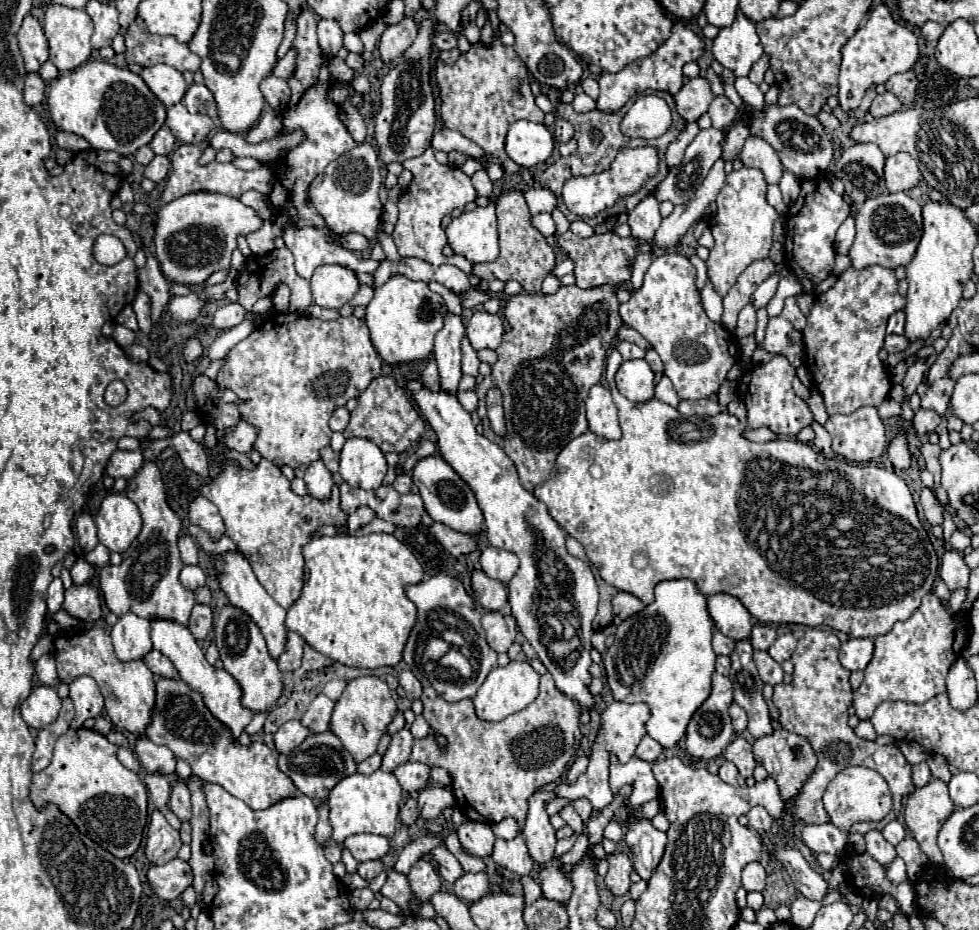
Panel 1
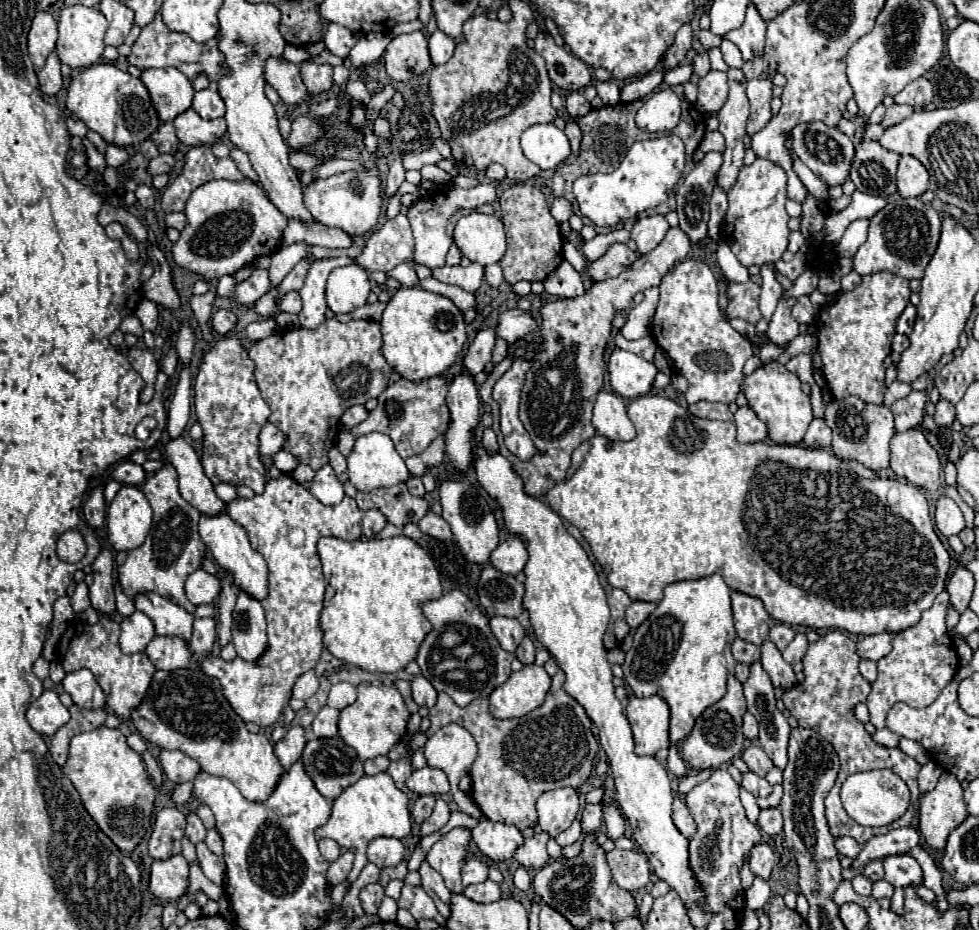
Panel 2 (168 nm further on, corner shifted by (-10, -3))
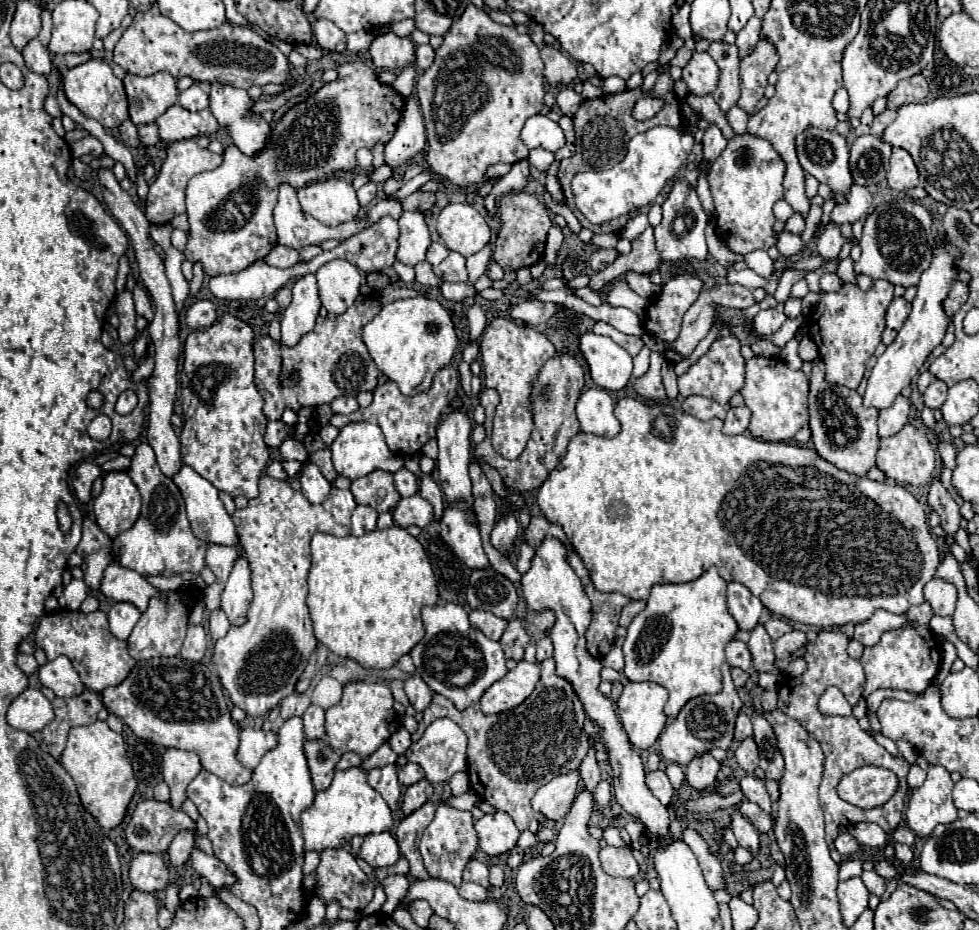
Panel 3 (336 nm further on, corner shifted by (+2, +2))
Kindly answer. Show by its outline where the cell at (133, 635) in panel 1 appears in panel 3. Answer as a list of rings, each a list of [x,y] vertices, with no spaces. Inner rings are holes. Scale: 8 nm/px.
[[[115,602],[109,612],[109,630],[115,638],[121,638],[121,640],[127,640],[133,626],[137,624],[137,618],[141,618],[141,612],[129,604],[129,602]]]

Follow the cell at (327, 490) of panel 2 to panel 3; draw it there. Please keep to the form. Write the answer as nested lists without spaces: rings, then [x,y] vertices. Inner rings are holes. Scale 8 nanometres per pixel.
[[[309,462],[303,468],[303,474],[299,480],[301,480],[301,492],[311,504],[321,504],[329,496],[331,484],[325,480],[321,470],[317,470],[317,466],[313,466],[313,462]]]

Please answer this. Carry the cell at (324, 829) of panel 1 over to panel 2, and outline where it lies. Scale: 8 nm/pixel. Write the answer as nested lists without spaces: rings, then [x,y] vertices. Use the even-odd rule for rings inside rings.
[[[321,839],[321,841],[319,841],[319,851],[321,851],[321,855],[323,855],[329,863],[333,863],[333,861],[341,855],[341,847],[339,847],[333,839]]]

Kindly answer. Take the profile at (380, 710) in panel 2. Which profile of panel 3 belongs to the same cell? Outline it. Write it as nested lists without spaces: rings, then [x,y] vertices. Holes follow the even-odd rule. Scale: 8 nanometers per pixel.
[[[347,682],[343,688],[343,698],[339,704],[325,712],[325,730],[329,744],[341,752],[355,752],[361,758],[371,756],[389,736],[399,728],[399,718],[393,710],[391,688],[383,682]]]

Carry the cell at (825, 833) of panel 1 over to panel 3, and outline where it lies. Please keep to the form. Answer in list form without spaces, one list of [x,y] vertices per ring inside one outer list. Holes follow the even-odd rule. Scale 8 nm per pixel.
[[[839,834],[833,844],[835,844],[835,848],[839,850],[841,856],[849,856],[849,854],[859,850],[859,844],[857,844],[857,840],[851,834]]]

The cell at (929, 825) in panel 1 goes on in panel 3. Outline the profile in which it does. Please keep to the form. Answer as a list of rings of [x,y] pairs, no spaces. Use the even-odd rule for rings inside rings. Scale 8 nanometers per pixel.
[[[929,766],[923,786],[911,792],[907,804],[909,828],[925,838],[937,824],[951,824],[957,820],[957,808],[951,798],[953,782],[943,766]]]

